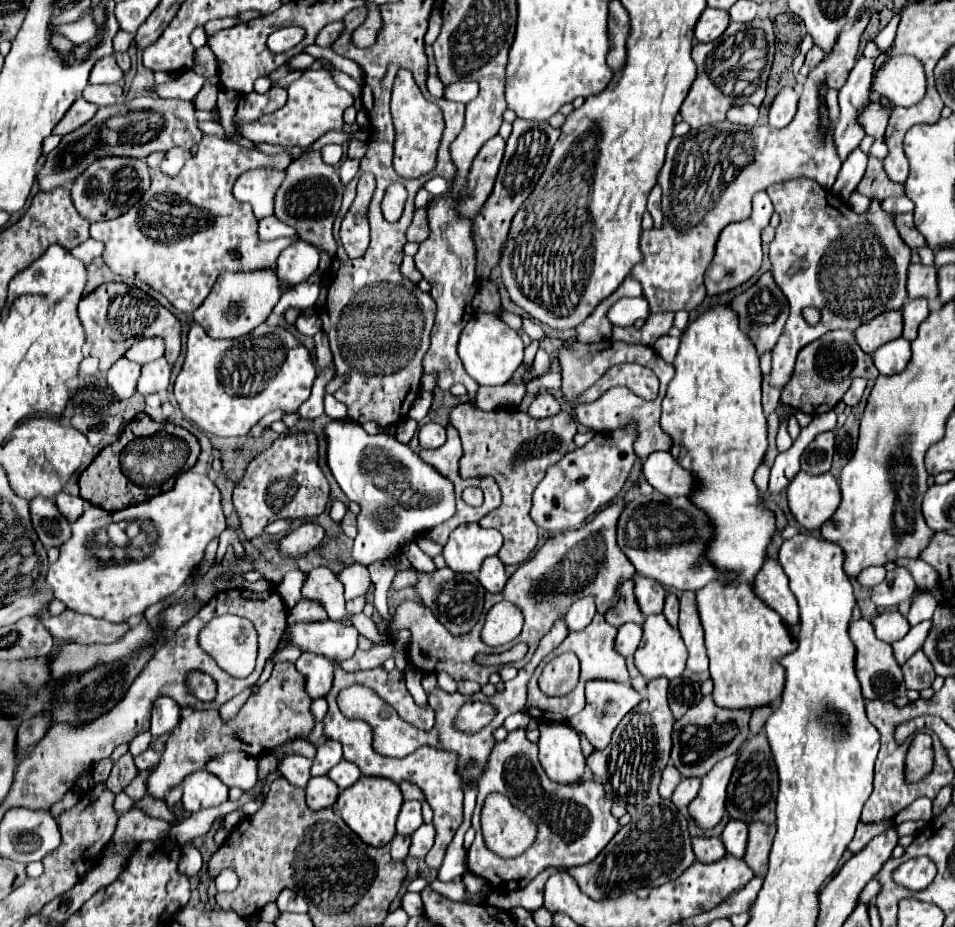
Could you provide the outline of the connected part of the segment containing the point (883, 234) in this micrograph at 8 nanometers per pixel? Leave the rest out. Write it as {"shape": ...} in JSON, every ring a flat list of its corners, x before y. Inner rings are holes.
{"shape":[[791,179,785,183,775,183,767,187,767,195,771,197,775,211,781,217,781,223,775,229,775,239,769,243,771,273,777,287,783,291,791,307,785,329,771,351,773,369,771,369,769,383,781,389,789,381,793,373,795,357,805,345,819,339,827,331,835,331,835,329,857,331,863,323,871,321,873,317,903,307,903,301,907,297,905,281,907,281,907,267,911,261,911,249,899,237,893,225,893,215,885,213,879,207,877,199,871,201,869,215,857,215,843,199,819,187,819,183,815,183,813,179],[807,307,815,307,821,311,821,321,817,325,809,325,805,321,803,309]]}

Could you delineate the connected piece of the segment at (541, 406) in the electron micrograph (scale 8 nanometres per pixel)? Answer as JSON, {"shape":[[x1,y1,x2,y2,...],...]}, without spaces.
{"shape":[[541,391,541,393,535,397,535,401,531,403,531,407,529,407,529,415,531,415,533,419,553,417,553,415,557,415,559,411,561,411,559,403,557,403,557,401,553,399,553,395,547,393,547,391]]}

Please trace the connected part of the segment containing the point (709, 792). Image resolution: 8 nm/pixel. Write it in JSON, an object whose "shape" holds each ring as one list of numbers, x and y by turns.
{"shape":[[739,751,715,763,715,767,701,779,701,789,697,797,689,803,689,815,699,827,713,827,721,821,725,813,725,791,731,779,733,767,737,763]]}

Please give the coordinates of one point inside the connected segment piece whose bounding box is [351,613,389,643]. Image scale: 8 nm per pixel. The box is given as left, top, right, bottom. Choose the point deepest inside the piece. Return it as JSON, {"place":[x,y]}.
{"place":[365,626]}

